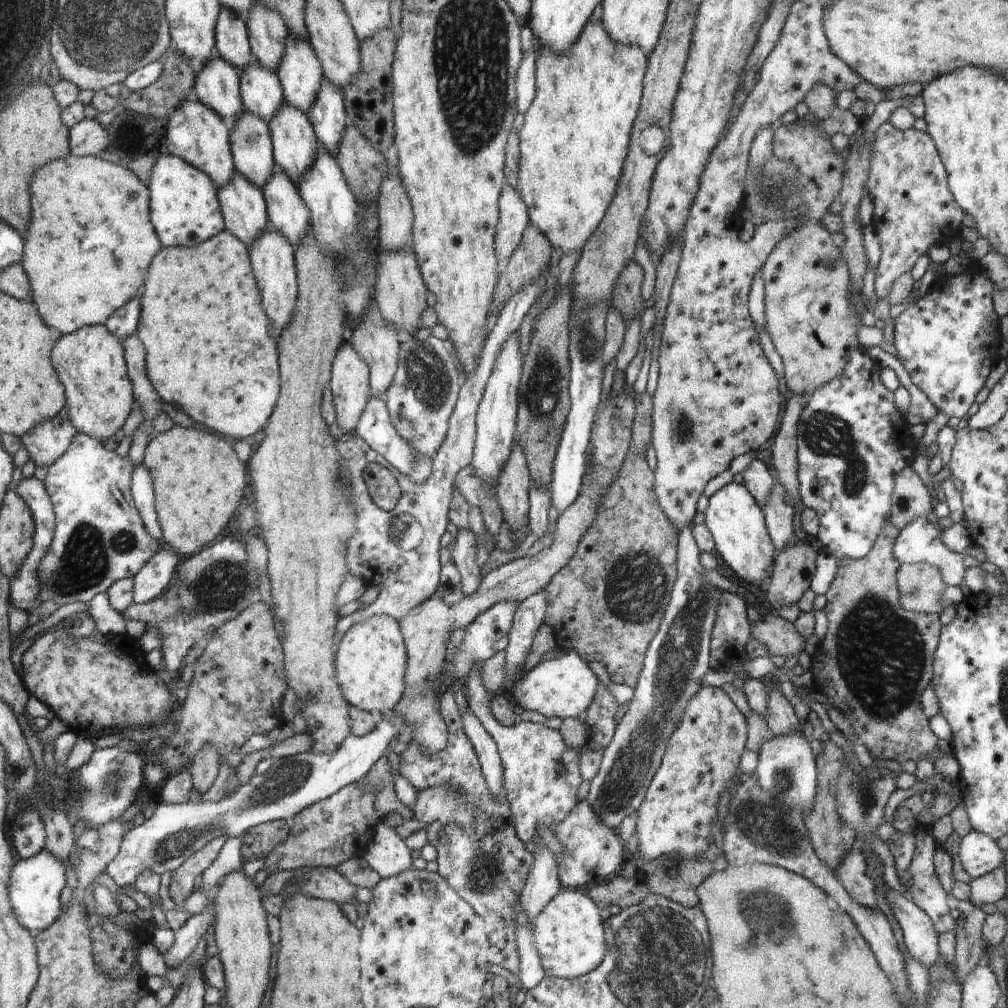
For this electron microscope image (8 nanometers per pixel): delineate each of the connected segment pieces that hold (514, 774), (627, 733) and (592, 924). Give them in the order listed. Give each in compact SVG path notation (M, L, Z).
M481 664L466 675L466 696L468 707L481 722L486 732L494 739L503 766L503 787L505 801L509 804L516 822L518 838L523 842L530 842L538 835L541 827L555 832L556 826L579 804L577 797L578 787L582 784L582 764L580 752L570 748L561 736L558 729L551 729L542 723L520 721L511 727L504 726L491 711L492 696L483 685Z
M688 523L678 534L678 580L671 590L670 604L645 652L632 700L627 704L628 711L616 725L610 744L603 750L597 775L589 781L586 801L601 823L614 830L618 830L622 820L636 811L644 800L670 738L689 702L698 694L700 681L710 670L711 632L723 591L702 579L708 570L700 566L700 553L693 524Z
M562 887L534 919L536 950L546 975L575 979L586 976L599 966L606 954L607 944L598 907L587 890Z

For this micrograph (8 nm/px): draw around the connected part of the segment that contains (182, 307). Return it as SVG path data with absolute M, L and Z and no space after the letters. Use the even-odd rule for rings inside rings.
M225 228L200 245L163 247L158 256L140 291L141 313L136 330L145 348L145 367L152 386L162 402L178 406L193 422L232 438L252 436L268 424L270 414L275 412L282 378L278 378L279 352L274 337L268 334L269 316L260 304L262 294L251 266L250 249Z

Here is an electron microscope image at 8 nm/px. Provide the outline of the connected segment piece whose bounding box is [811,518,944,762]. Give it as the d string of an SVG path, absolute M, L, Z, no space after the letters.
M888 518L866 557L838 560L837 575L825 594L827 601L823 610L828 618L827 633L811 655L814 666L818 668L815 688L828 697L835 709L843 713L859 743L868 748L872 758L917 762L922 755L928 755L935 762L944 753L938 750L939 738L930 728L929 718L924 716L921 696L931 684L934 651L943 626L939 613L907 611L900 604L897 570L901 564L893 553L898 533L895 524Z

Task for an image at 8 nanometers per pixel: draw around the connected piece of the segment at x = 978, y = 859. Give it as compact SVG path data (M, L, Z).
M972 830L961 839L959 859L972 879L991 873L1003 864L1005 850L991 836Z

